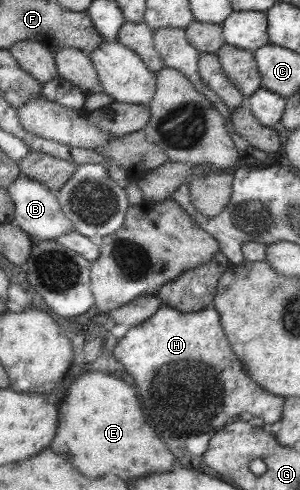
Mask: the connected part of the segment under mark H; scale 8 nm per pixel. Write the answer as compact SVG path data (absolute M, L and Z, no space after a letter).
M162 306L146 321L130 327L112 353L116 361L120 361L128 371L128 375L136 381L144 421L148 421L148 425L160 439L188 437L200 433L212 435L222 429L228 417L238 413L242 413L242 417L260 418L266 426L280 421L284 398L262 391L261 387L244 375L240 361L234 357L232 349L226 343L226 337L218 323L218 313L211 306L190 313Z

